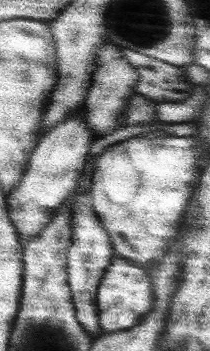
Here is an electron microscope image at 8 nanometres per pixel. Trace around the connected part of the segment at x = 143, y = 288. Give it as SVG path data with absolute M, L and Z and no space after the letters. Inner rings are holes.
M114 259L113 265L106 271L102 278L100 289L97 293L98 319L104 331L120 331L137 325L155 305L155 288L152 279L144 273L142 266L126 259ZM154 291L154 293L152 293Z

